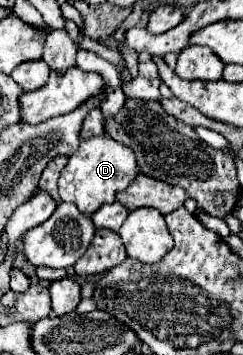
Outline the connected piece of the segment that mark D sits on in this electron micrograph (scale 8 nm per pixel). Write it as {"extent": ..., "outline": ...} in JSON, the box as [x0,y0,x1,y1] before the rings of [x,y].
{"extent":[59,135,139,215],"outline":[[[97,135],[93,139],[81,139],[79,149],[69,157],[67,165],[59,175],[59,197],[61,201],[75,203],[85,215],[91,215],[101,203],[113,203],[115,193],[127,189],[137,177],[139,169],[135,155],[129,147],[117,143],[109,135]]]}

